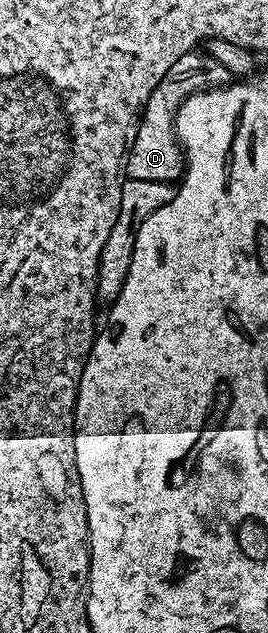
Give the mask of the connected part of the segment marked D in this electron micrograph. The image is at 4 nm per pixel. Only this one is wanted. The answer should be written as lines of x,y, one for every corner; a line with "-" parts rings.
191,50
167,73
163,73
163,81
151,89
151,97
147,97
147,105
141,111
141,120
135,133
135,141
129,147
125,156
124,174
130,179
139,181
159,181
160,183
176,184
185,174
185,153
181,150
181,143
177,140
177,114
187,101
187,97
196,91
206,91
210,87
223,87
230,82
229,71
213,55
197,55

